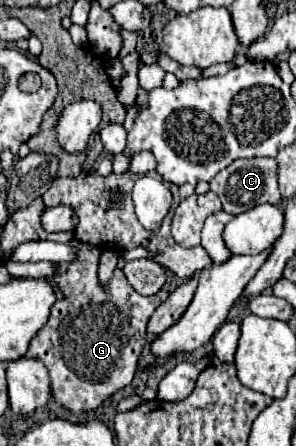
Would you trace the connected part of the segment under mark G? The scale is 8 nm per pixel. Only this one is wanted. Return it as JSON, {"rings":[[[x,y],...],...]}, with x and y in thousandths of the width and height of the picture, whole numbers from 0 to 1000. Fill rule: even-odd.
{"rings":[[[270,543],[264,587],[203,592],[209,614],[182,619],[182,632],[209,655],[209,664],[203,673],[189,673],[169,717],[155,722],[155,735],[128,744],[128,753],[101,767],[101,780],[88,789],[88,803],[128,803],[135,812],[149,812],[149,821],[169,834],[182,897],[243,928],[324,919],[358,892],[372,892],[385,879],[412,874],[446,857],[486,780],[493,726],[541,682],[534,664],[473,664],[466,655],[453,655],[412,605],[385,605],[365,646],[345,650],[331,632],[331,570],[338,570],[331,556],[304,556],[297,547]]]}

